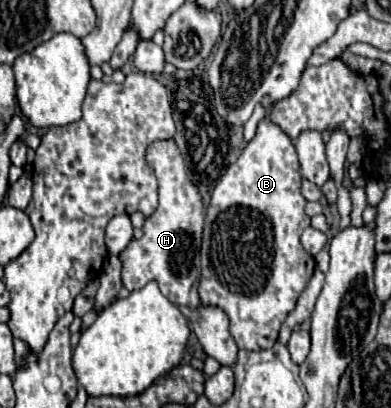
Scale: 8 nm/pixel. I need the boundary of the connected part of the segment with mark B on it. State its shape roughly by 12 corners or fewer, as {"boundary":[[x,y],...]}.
{"boundary":[[264,118],[206,208],[200,300],[268,350],[316,262]]}

